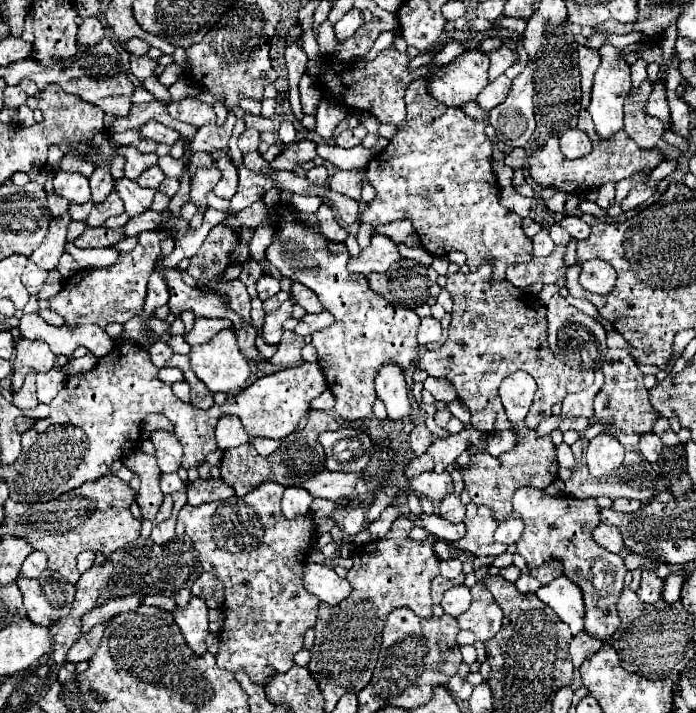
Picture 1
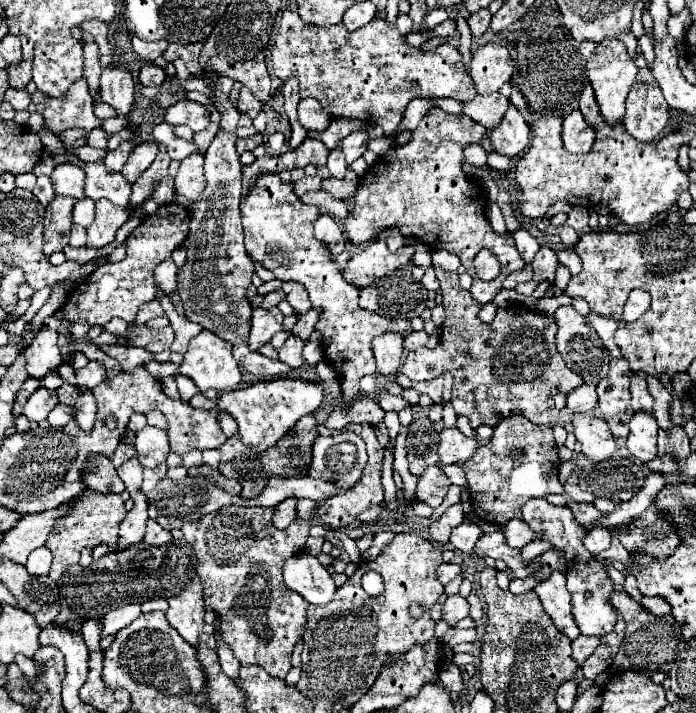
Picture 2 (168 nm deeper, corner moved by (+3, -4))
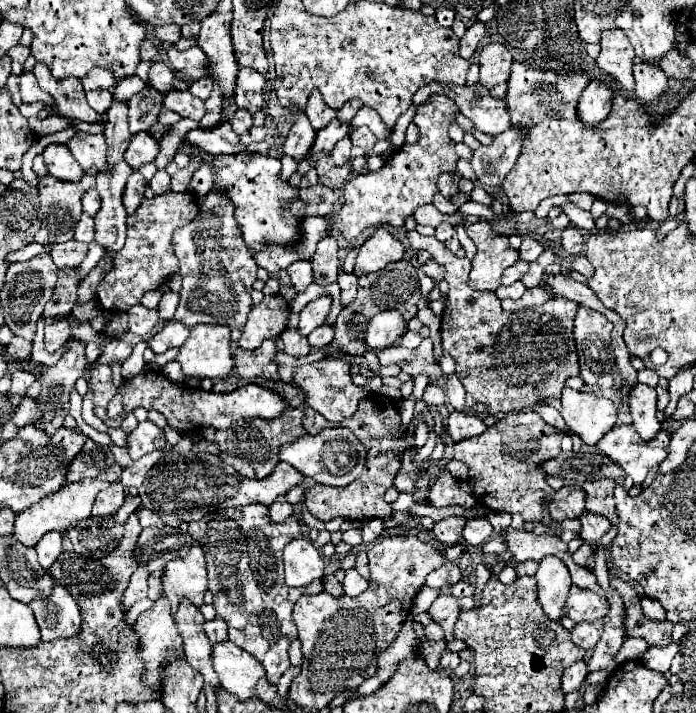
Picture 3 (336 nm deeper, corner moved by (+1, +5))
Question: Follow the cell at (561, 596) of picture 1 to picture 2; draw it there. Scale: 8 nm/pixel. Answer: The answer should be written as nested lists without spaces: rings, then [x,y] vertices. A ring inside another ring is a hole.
[[[553,571],[549,579],[541,581],[537,587],[535,587],[535,593],[539,595],[541,599],[541,605],[545,609],[545,613],[553,619],[555,627],[567,635],[569,639],[575,639],[581,631],[579,627],[575,625],[573,621],[573,615],[571,615],[571,595],[567,591],[567,585],[565,585],[565,575],[559,573],[559,571]]]

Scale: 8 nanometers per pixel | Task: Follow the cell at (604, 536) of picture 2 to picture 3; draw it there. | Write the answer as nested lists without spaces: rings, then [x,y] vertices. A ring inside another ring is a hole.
[[[591,512],[581,514],[581,538],[587,544],[597,542],[609,528],[611,528],[611,522],[605,516],[591,514]]]

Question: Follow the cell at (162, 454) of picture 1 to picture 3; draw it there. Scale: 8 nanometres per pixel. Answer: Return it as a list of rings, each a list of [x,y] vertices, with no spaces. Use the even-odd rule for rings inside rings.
[[[149,420],[139,422],[139,426],[127,436],[127,450],[133,460],[139,460],[141,456],[153,450],[161,450],[165,444],[167,440],[165,440],[163,430]]]

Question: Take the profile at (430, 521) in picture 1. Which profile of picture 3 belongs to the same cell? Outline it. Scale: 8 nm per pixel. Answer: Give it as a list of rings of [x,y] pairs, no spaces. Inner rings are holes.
[[[469,518],[463,528],[463,538],[471,546],[479,546],[487,542],[491,534],[493,534],[493,526],[489,524],[487,518]]]

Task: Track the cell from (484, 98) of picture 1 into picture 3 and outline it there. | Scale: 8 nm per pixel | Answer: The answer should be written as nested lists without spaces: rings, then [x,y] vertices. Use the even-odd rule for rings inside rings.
[[[433,82],[433,84],[427,84],[421,90],[417,90],[417,94],[413,96],[413,106],[419,108],[421,102],[425,102],[433,94],[449,96],[457,104],[459,112],[463,116],[467,116],[469,120],[473,120],[477,130],[481,130],[489,136],[497,136],[511,126],[507,100],[491,96],[489,90],[481,84],[453,86],[453,84]]]

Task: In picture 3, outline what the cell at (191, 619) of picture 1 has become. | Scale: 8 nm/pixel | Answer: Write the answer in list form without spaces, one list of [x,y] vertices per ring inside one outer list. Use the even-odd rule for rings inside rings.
[[[193,544],[185,558],[169,562],[163,572],[163,580],[167,580],[163,590],[171,602],[171,614],[177,612],[183,598],[189,598],[199,608],[207,590],[207,570],[201,546]]]

